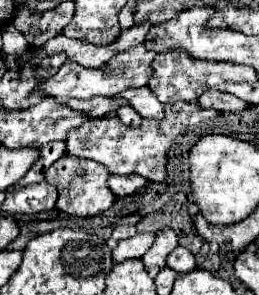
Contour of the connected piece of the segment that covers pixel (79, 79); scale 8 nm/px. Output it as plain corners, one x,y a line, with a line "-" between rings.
137,45
137,47
131,47
129,51
117,53
111,61
107,61
97,69
85,69
73,61
65,61
63,67
53,77
49,77
47,81
41,83
41,87
37,87
37,91
41,91
45,97
55,97
57,103
67,103
69,99
113,97
129,87
147,85
149,77
153,75
153,69
151,69
153,57
155,57
153,51
149,51
145,45

